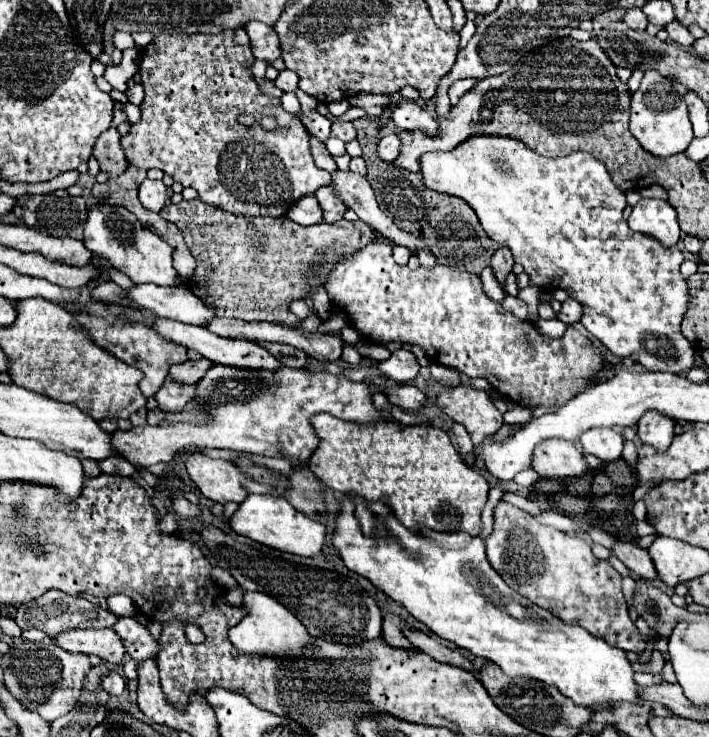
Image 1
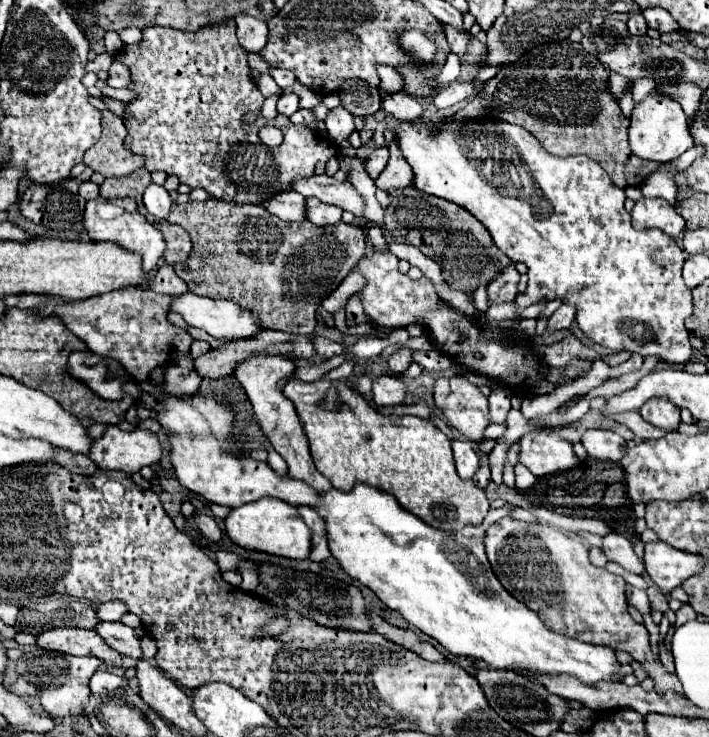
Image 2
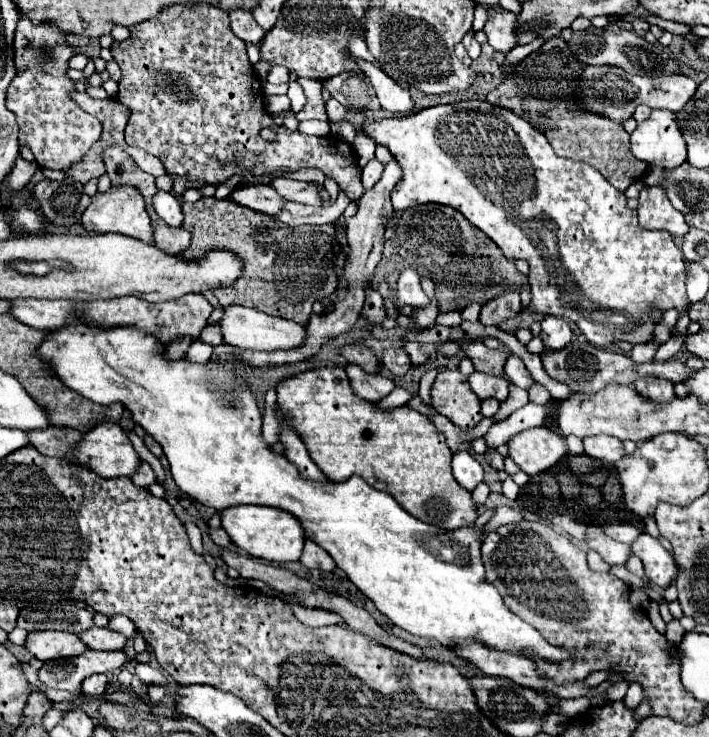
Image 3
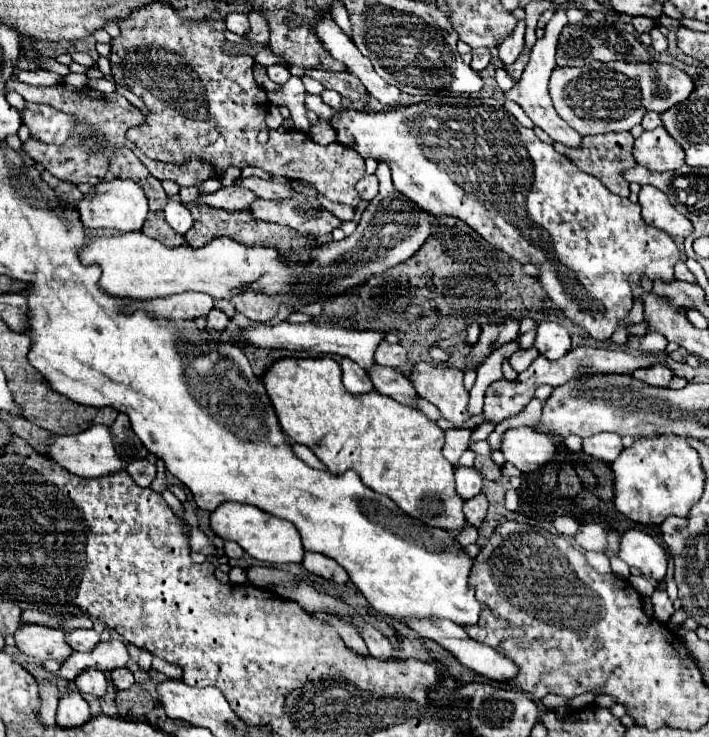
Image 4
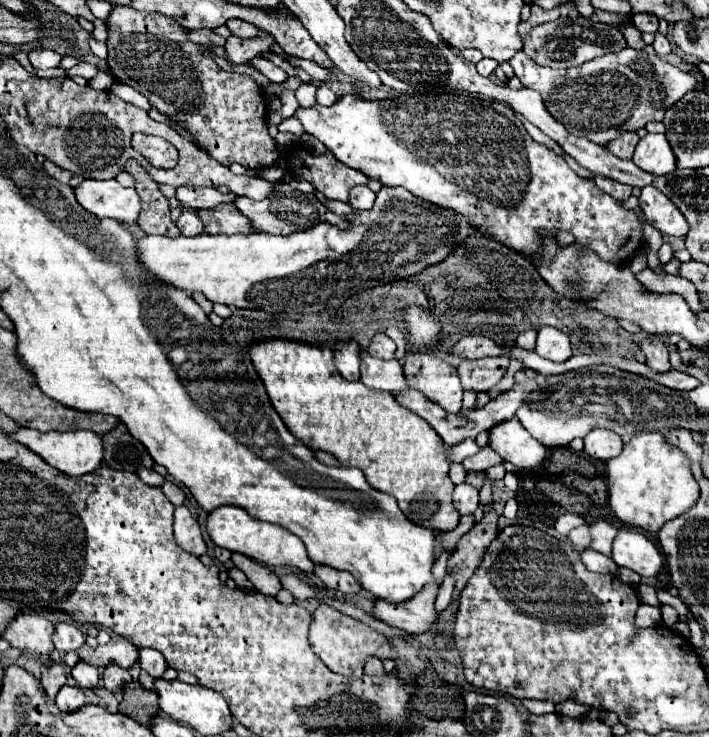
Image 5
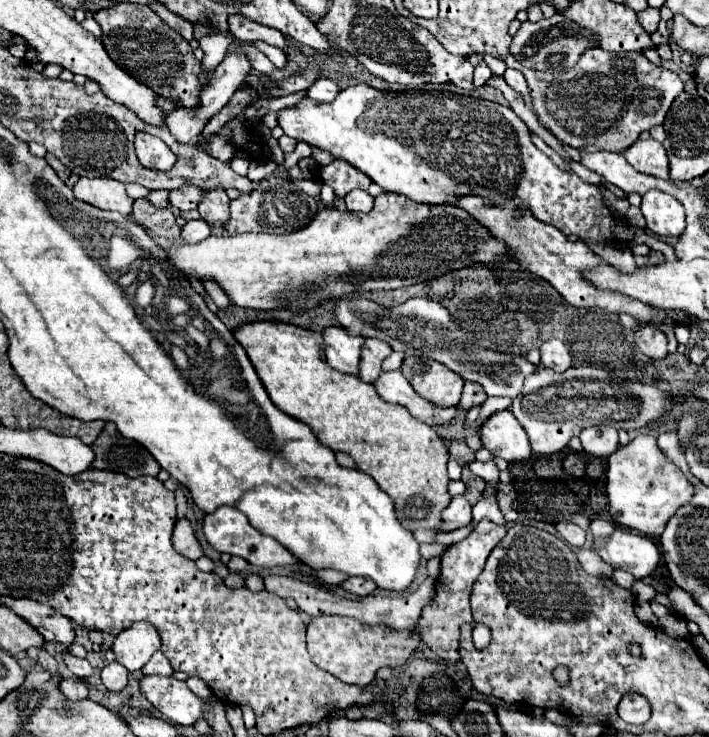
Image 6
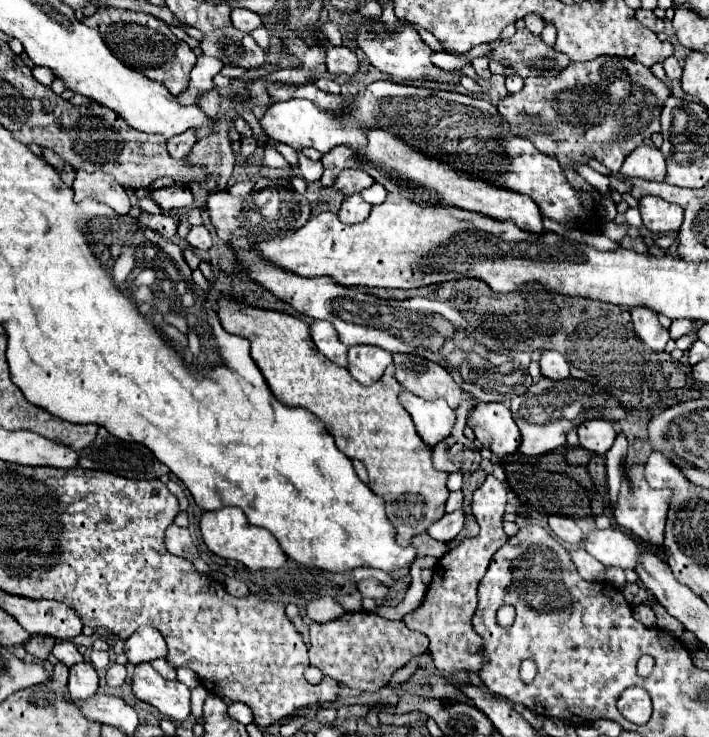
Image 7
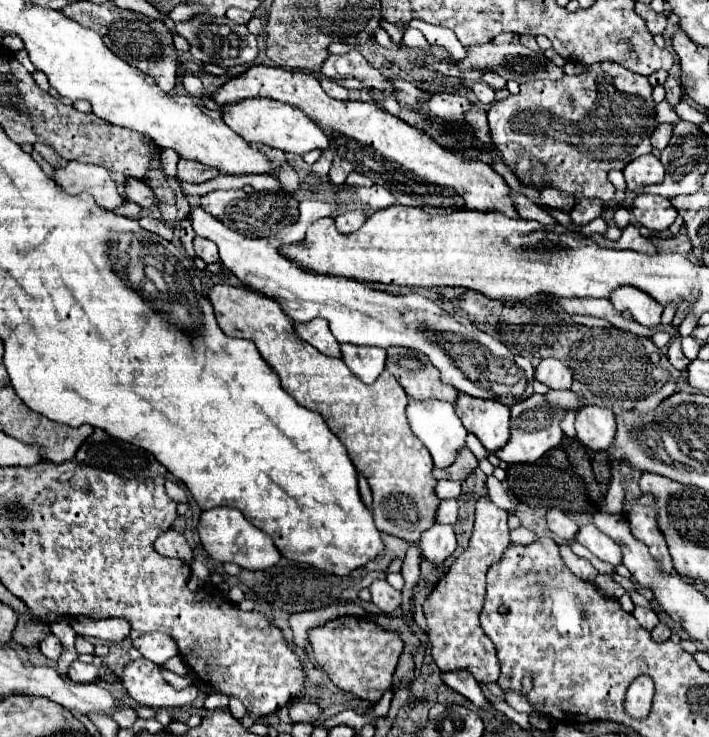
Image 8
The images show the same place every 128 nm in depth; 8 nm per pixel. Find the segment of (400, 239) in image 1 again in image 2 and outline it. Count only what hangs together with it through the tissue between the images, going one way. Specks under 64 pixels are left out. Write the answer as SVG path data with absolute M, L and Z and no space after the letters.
M328 174L310 176L304 180L296 180L294 190L306 198L316 196L326 204L340 206L342 210L348 210L354 216L362 216L364 212L364 198L358 194L358 190L348 178L336 180L334 176L328 176Z

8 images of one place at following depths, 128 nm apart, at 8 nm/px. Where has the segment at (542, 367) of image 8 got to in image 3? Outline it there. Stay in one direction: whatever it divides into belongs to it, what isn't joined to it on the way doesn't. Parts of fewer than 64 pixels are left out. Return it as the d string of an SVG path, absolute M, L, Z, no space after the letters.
M546 316L542 320L542 334L544 346L554 350L564 348L572 340L572 330L560 316Z

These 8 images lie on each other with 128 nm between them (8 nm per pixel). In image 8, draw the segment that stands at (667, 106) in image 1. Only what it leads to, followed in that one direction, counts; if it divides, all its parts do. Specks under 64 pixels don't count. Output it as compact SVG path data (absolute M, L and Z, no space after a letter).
M644 154L624 168L624 178L628 190L644 184L660 184L664 180L664 166L654 154Z

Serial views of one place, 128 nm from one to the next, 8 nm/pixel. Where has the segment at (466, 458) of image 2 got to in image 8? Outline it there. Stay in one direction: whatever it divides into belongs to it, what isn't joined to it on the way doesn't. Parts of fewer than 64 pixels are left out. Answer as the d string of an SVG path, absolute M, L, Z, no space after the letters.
M434 524L422 534L420 550L430 562L444 562L456 548L456 534L452 524Z

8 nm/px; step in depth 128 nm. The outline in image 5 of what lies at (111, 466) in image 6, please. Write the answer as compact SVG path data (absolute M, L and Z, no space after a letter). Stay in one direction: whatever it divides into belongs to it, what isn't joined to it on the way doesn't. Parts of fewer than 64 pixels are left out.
M118 424L110 432L106 432L102 436L102 442L104 442L104 464L114 470L136 472L142 466L150 468L154 464L144 444L132 438L132 434L126 430L124 424Z

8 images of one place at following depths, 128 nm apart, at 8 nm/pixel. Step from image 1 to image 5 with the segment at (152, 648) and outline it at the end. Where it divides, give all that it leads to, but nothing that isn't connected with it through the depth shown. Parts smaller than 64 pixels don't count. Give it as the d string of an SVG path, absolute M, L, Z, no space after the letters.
M56 624L54 634L54 646L60 652L76 652L82 644L86 644L86 638L82 630L74 624Z

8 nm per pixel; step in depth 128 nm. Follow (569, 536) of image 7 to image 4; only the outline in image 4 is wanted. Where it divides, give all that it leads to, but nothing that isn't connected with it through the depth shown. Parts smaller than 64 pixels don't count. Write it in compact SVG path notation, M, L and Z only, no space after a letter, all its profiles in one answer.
M582 524L574 540L584 550L608 554L608 532L598 524Z

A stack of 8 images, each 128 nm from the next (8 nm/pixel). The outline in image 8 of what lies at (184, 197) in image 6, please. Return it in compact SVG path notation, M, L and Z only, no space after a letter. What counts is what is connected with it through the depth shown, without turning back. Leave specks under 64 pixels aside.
M126 178L126 188L124 188L124 194L126 194L126 200L130 202L136 202L140 204L142 208L154 208L158 206L158 198L154 194L154 190L142 182L142 180L136 180L136 178Z

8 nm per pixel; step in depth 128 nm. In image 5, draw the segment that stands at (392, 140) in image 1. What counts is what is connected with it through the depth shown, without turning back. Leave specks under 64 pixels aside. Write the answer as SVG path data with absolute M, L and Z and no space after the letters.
M354 186L350 190L350 206L354 206L356 210L372 208L374 200L376 200L376 194L368 186Z

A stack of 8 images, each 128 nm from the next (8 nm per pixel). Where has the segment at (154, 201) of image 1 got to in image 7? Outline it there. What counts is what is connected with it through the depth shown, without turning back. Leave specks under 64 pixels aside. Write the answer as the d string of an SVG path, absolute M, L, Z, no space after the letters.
M202 224L200 226L192 226L188 236L186 236L186 240L188 240L190 246L200 248L200 250L208 250L212 246L212 236L210 236L208 228L202 226Z

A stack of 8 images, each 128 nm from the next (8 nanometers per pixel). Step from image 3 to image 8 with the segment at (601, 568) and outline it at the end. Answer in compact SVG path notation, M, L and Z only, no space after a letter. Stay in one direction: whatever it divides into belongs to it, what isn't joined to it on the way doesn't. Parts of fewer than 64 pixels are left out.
M562 544L562 546L560 546L560 556L562 556L562 560L566 562L566 566L568 566L578 578L582 578L582 580L586 580L586 582L594 582L594 578L598 576L596 568L594 568L586 558L576 556L576 554L570 550L570 546Z

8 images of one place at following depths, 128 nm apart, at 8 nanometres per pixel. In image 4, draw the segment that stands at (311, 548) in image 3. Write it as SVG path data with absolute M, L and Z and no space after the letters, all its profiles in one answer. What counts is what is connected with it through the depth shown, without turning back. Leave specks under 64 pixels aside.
M306 552L304 554L304 560L302 560L302 566L316 574L316 576L322 576L326 580L332 580L332 582L346 582L348 580L348 574L344 568L338 566L338 562L334 562L332 558L324 556L324 554L318 554L318 552Z

